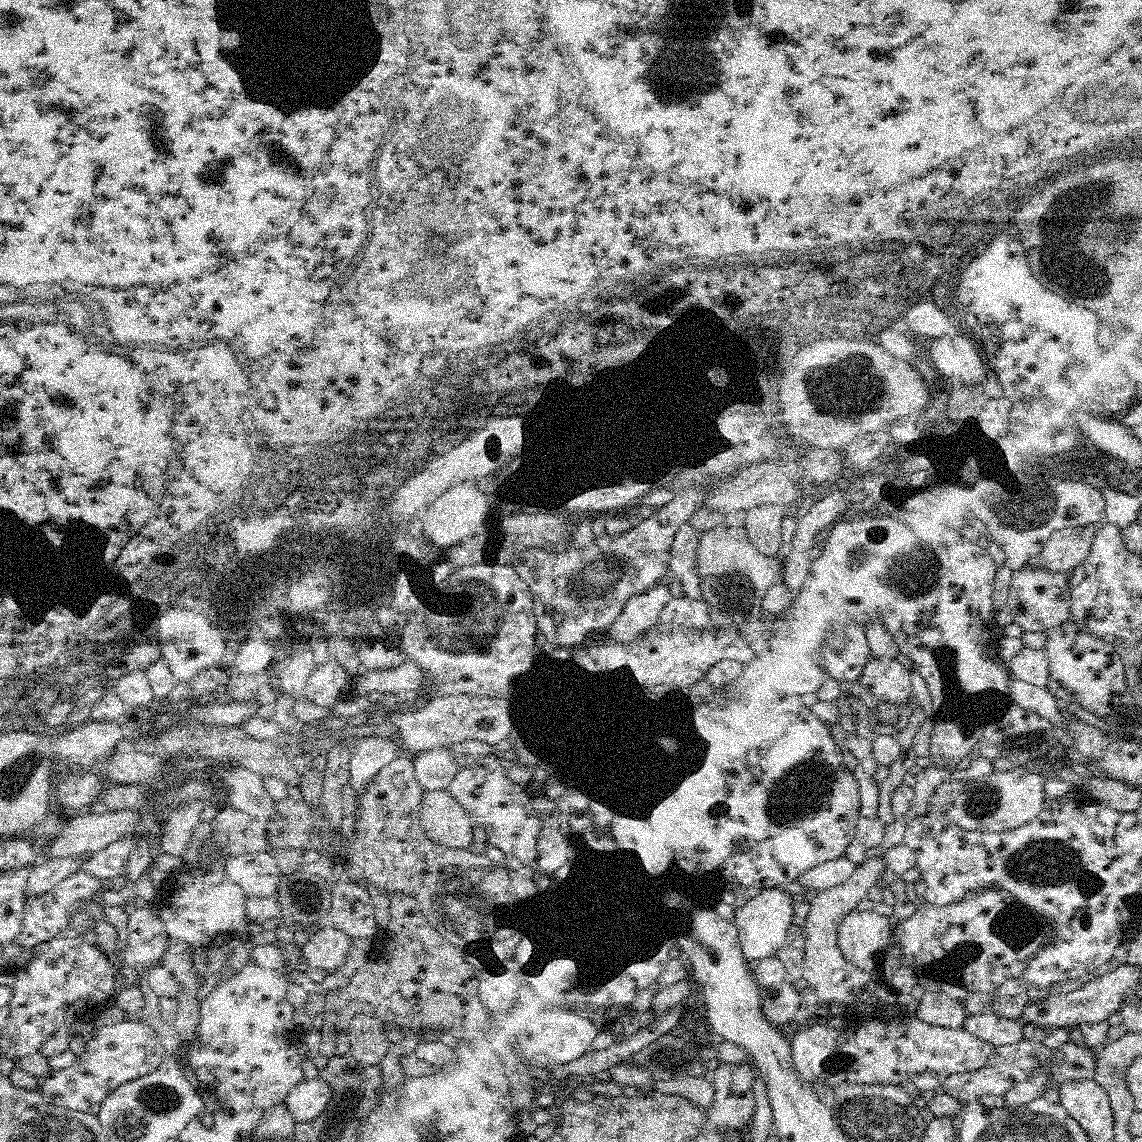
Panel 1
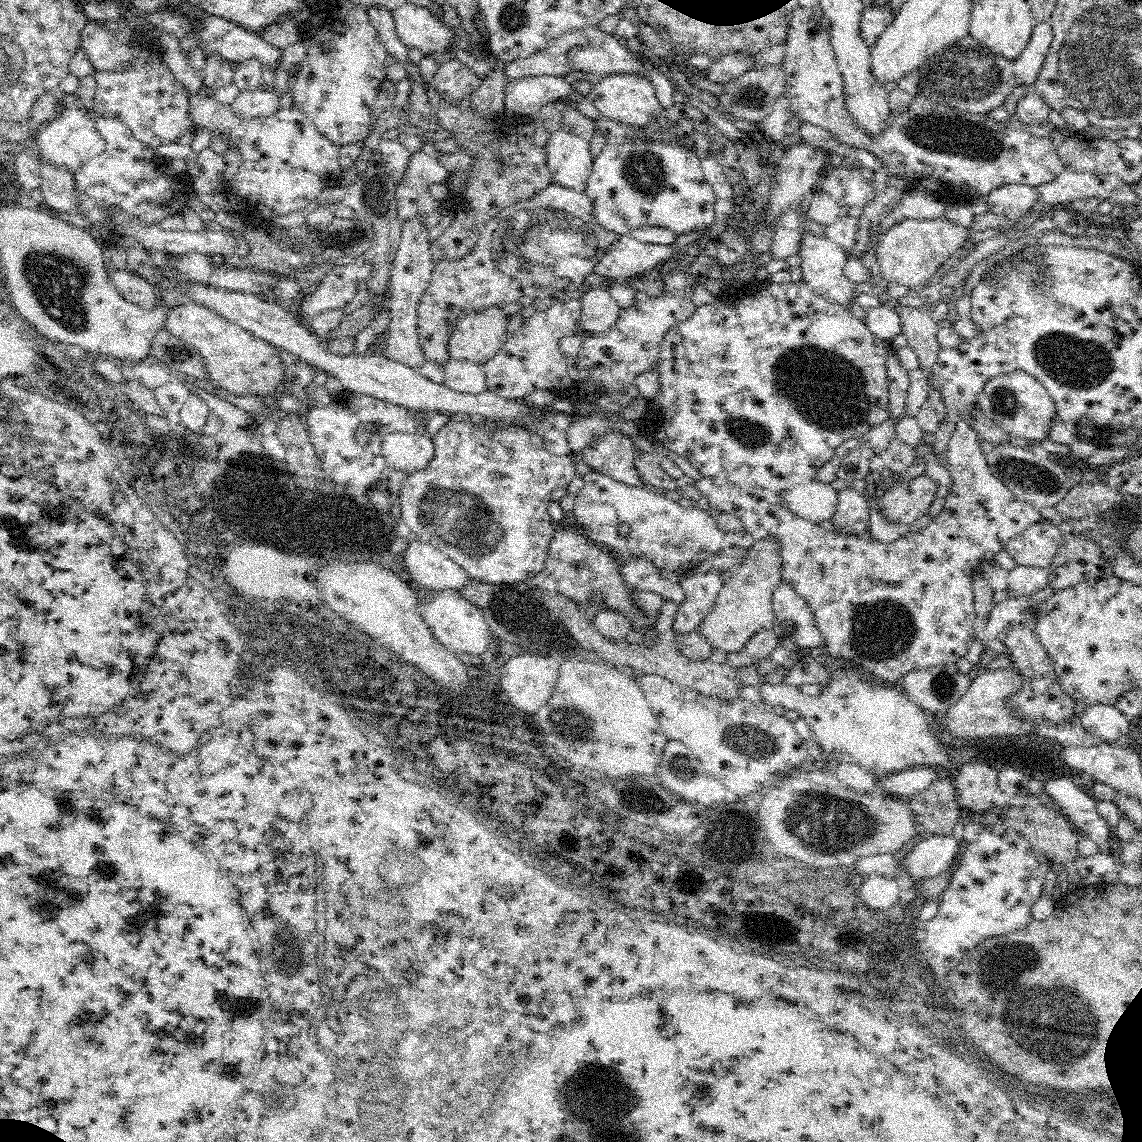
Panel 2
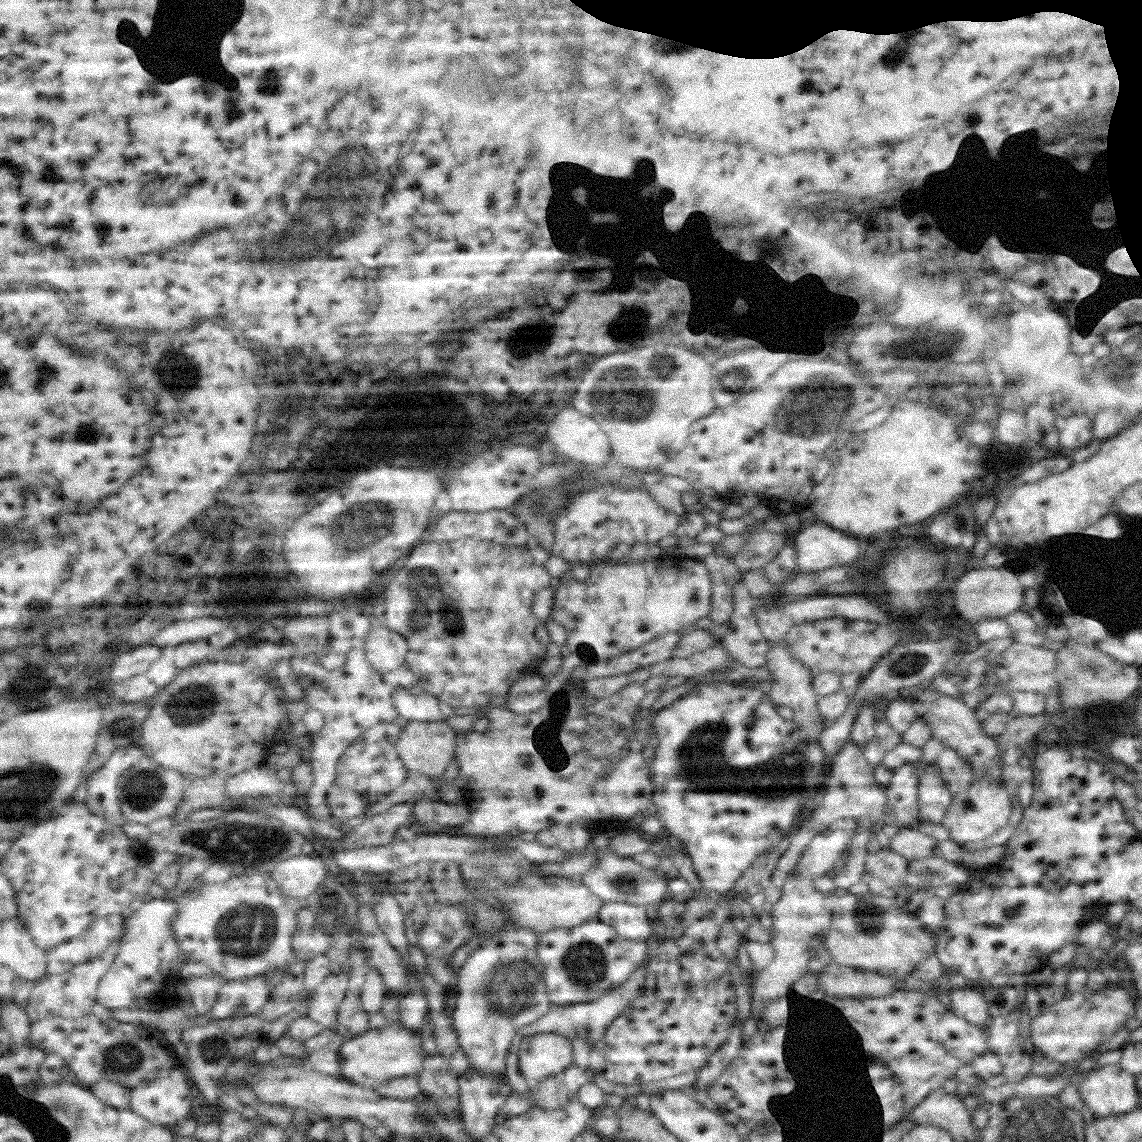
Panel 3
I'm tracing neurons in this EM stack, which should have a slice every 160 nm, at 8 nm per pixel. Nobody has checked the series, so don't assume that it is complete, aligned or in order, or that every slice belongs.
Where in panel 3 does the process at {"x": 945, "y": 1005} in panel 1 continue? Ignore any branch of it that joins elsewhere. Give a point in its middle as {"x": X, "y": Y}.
{"x": 970, "y": 1006}

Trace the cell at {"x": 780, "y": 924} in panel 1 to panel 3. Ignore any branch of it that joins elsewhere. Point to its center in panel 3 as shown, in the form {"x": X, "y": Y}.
{"x": 817, "y": 863}

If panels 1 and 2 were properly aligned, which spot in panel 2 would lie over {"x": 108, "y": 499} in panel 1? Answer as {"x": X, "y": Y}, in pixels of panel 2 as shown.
{"x": 108, "y": 575}

